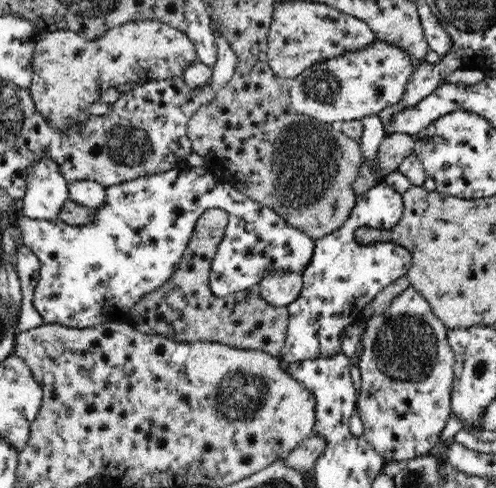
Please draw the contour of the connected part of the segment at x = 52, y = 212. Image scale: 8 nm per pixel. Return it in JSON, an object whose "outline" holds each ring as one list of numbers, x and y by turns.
{"outline":[[47,158,34,162,28,170,28,190,23,198,23,216,56,222,60,220,60,212,68,200,70,200,69,185,60,174,59,166]]}

